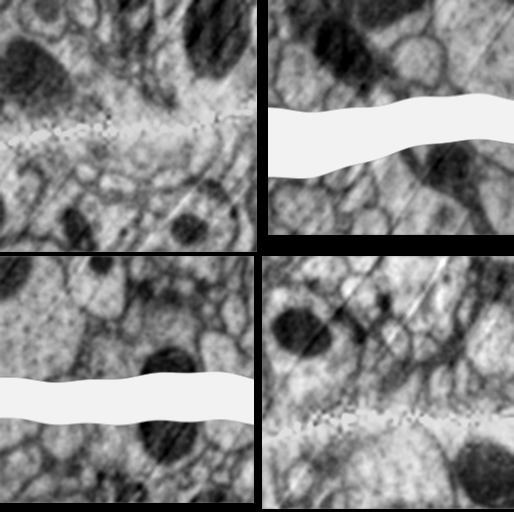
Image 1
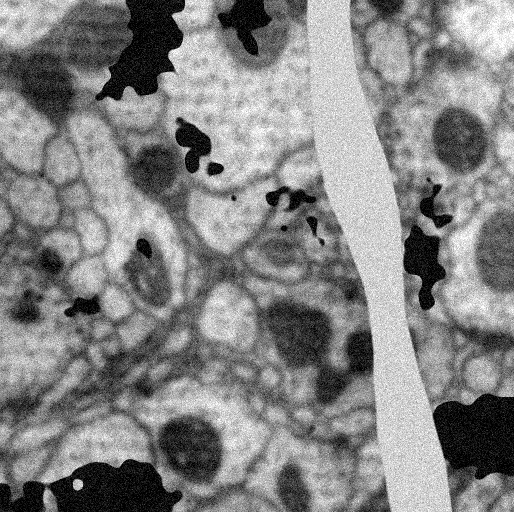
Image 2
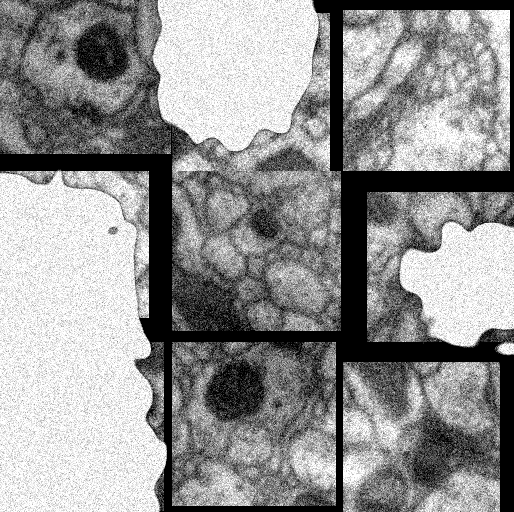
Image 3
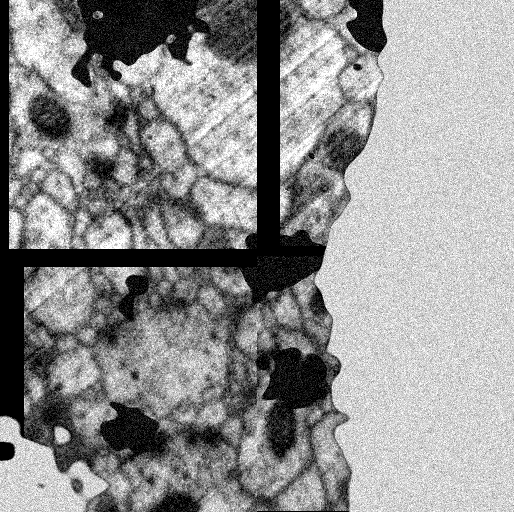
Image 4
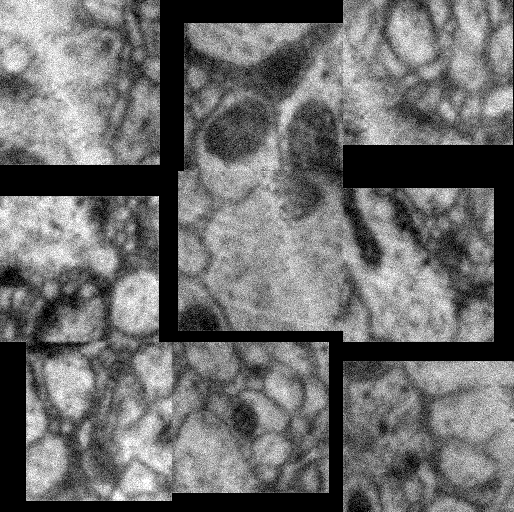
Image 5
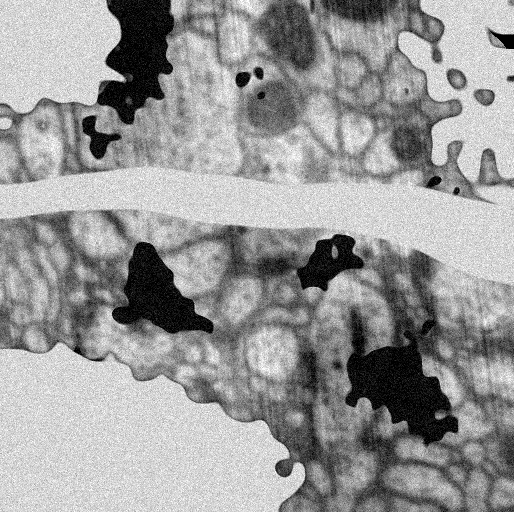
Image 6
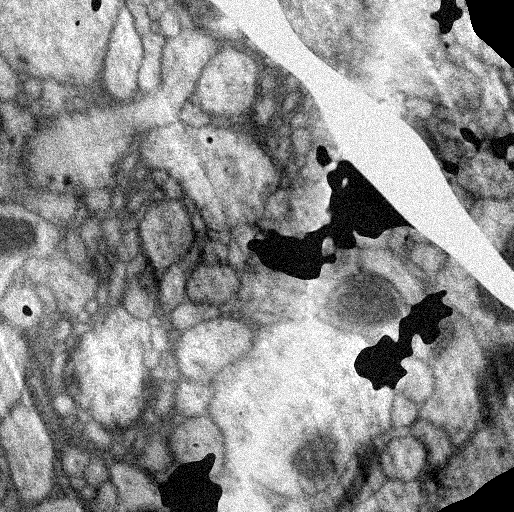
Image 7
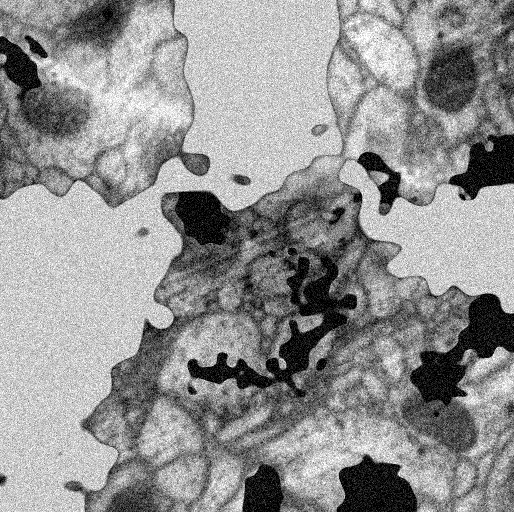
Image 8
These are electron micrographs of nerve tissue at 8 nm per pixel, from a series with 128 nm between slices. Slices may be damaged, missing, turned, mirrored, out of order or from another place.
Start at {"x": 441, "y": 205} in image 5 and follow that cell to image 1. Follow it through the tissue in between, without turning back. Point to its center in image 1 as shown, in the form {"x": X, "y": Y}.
{"x": 493, "y": 345}

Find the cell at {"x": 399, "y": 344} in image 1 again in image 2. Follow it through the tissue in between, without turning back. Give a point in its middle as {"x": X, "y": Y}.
{"x": 115, "y": 303}

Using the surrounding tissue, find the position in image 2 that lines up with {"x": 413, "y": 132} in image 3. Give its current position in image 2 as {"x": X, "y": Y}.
{"x": 53, "y": 376}

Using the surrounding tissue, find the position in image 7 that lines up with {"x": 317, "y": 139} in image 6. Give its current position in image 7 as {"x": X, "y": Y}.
{"x": 346, "y": 257}

